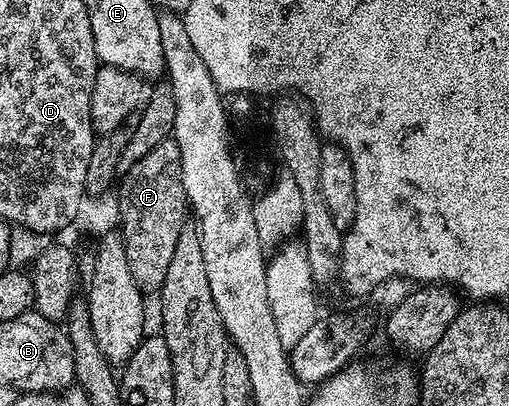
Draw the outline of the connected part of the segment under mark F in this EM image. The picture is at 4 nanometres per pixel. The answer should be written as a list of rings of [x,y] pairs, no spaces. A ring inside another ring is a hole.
[[[174,139],[155,146],[149,154],[126,169],[123,176],[117,197],[119,233],[123,237],[125,258],[139,290],[145,294],[156,293],[163,287],[177,237],[187,222],[185,214],[189,210],[187,192],[181,181],[181,152]]]

